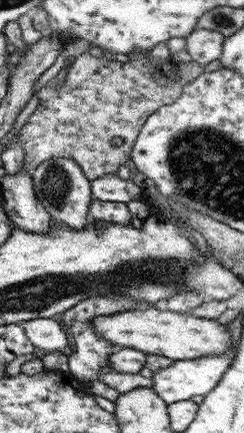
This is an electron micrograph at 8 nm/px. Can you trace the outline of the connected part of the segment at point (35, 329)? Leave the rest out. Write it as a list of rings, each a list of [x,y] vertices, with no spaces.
[[[37,318],[19,323],[40,354],[67,352],[71,349],[68,330],[54,318]]]

